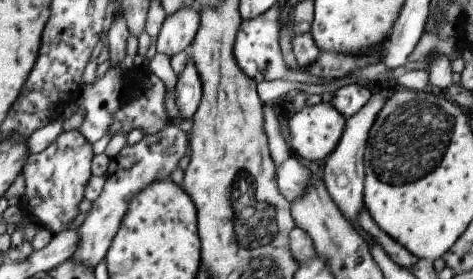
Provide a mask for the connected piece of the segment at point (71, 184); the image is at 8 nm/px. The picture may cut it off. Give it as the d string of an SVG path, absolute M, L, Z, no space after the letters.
M79 129L62 132L41 153L29 155L20 172L26 188L22 210L27 218L47 229L53 236L69 229L69 224L80 213L79 204L84 199L85 185L93 176L93 157L92 145L82 137Z

